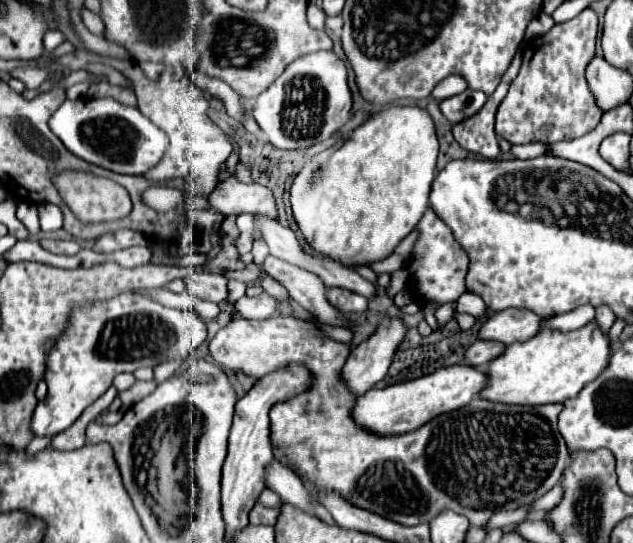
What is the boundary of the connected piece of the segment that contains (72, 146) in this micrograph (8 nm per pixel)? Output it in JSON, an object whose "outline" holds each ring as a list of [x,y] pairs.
{"outline":[[[66,99],[50,121],[50,131],[58,137],[72,155],[100,165],[122,175],[144,175],[152,169],[168,147],[168,137],[136,107],[126,107],[114,99]]]}

